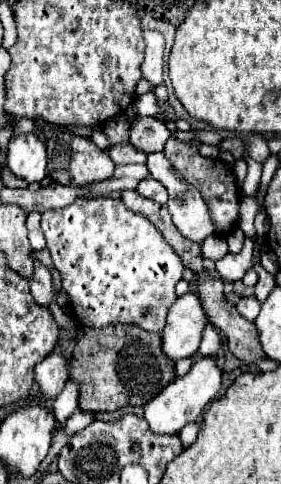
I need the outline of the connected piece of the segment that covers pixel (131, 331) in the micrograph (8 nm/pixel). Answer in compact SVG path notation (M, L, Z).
M116 324L100 330L80 328L70 360L70 376L80 384L82 410L118 410L150 402L170 380L174 380L174 362L162 352L160 334L146 332L134 324Z

